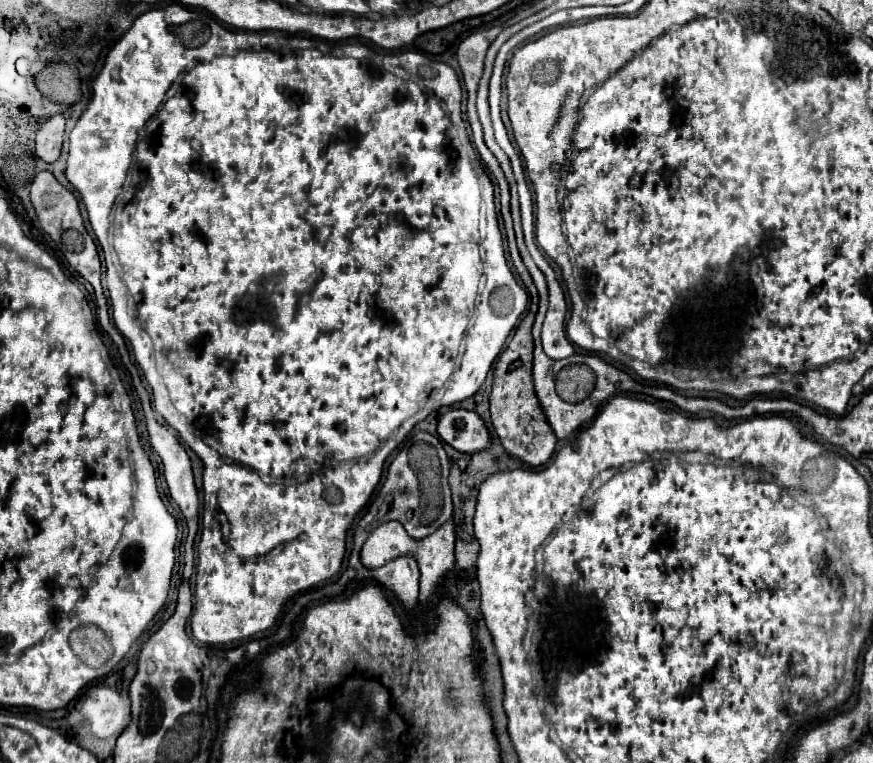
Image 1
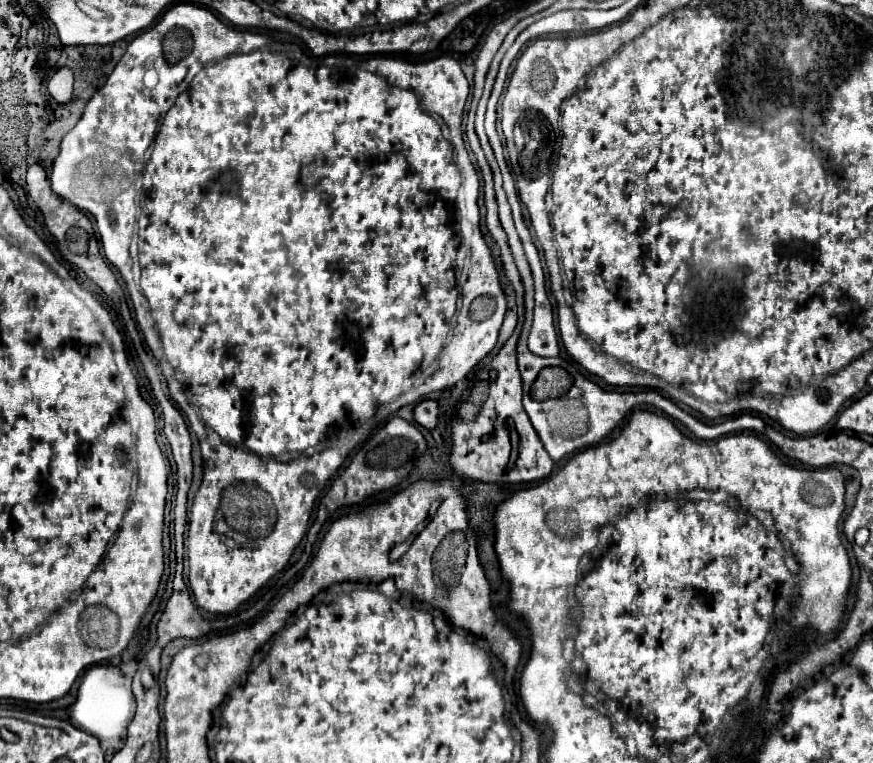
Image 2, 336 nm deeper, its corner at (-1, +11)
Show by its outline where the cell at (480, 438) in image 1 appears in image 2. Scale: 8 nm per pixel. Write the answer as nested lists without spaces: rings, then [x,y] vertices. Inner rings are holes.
[[[421,401],[415,407],[415,421],[427,429],[435,429],[439,425],[439,403],[437,401]]]

